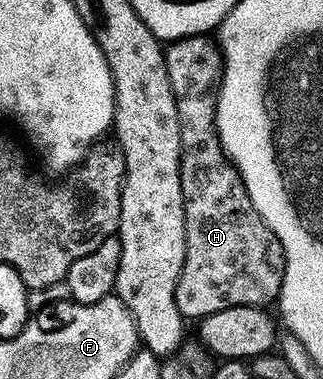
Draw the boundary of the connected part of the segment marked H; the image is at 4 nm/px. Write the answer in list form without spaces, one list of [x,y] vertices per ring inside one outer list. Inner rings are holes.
[[[207,35],[187,36],[173,40],[164,48],[164,61],[170,78],[172,93],[180,119],[180,181],[184,195],[184,225],[186,226],[186,254],[182,274],[176,287],[178,310],[188,322],[199,322],[205,316],[230,310],[234,306],[268,306],[275,301],[284,281],[284,251],[282,242],[266,226],[254,210],[239,169],[228,159],[216,133],[216,98],[220,79],[224,76],[224,57],[219,43]]]

